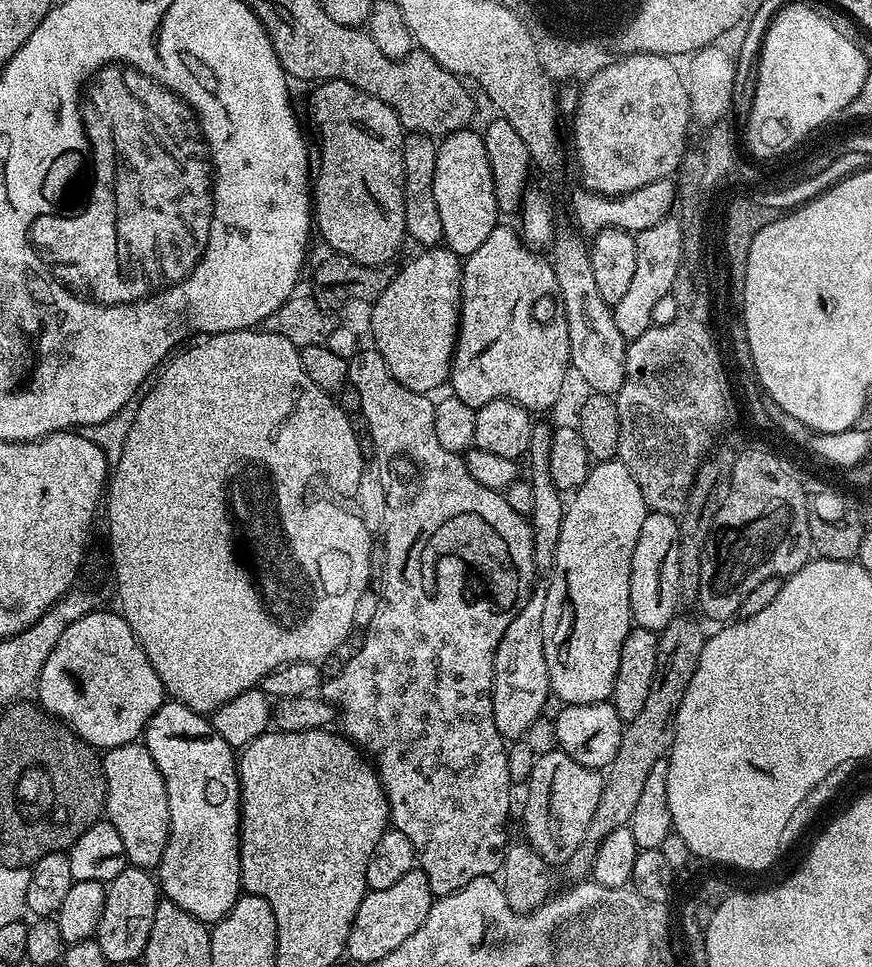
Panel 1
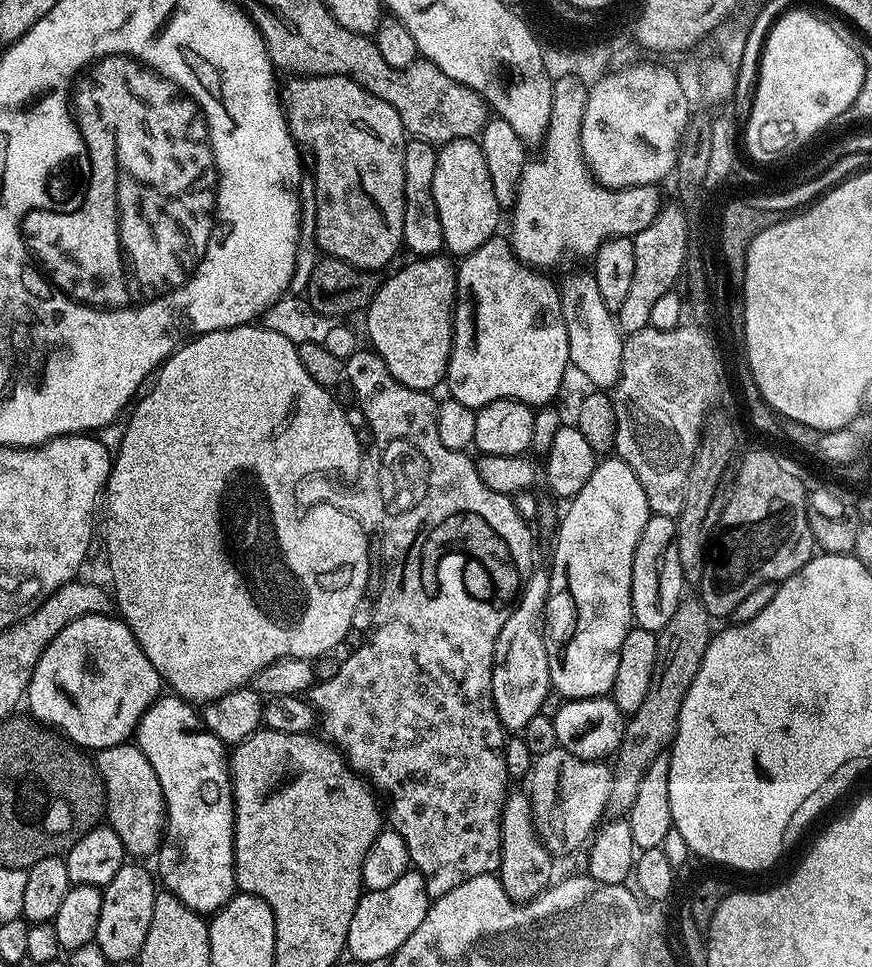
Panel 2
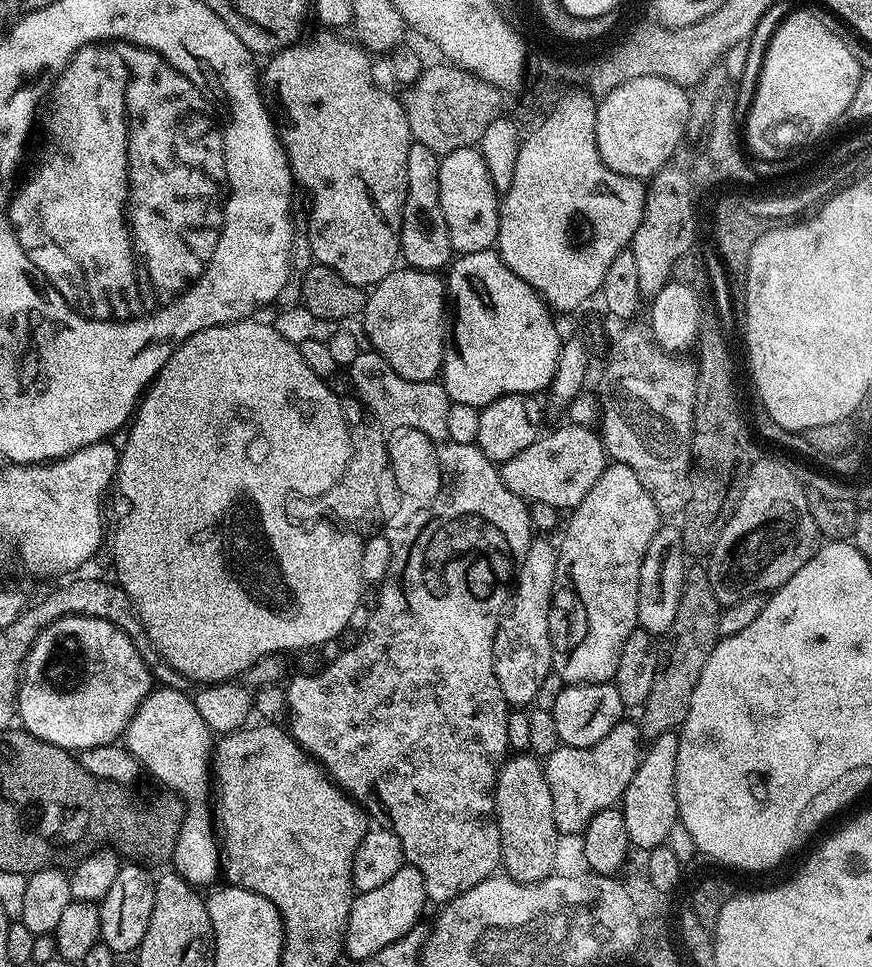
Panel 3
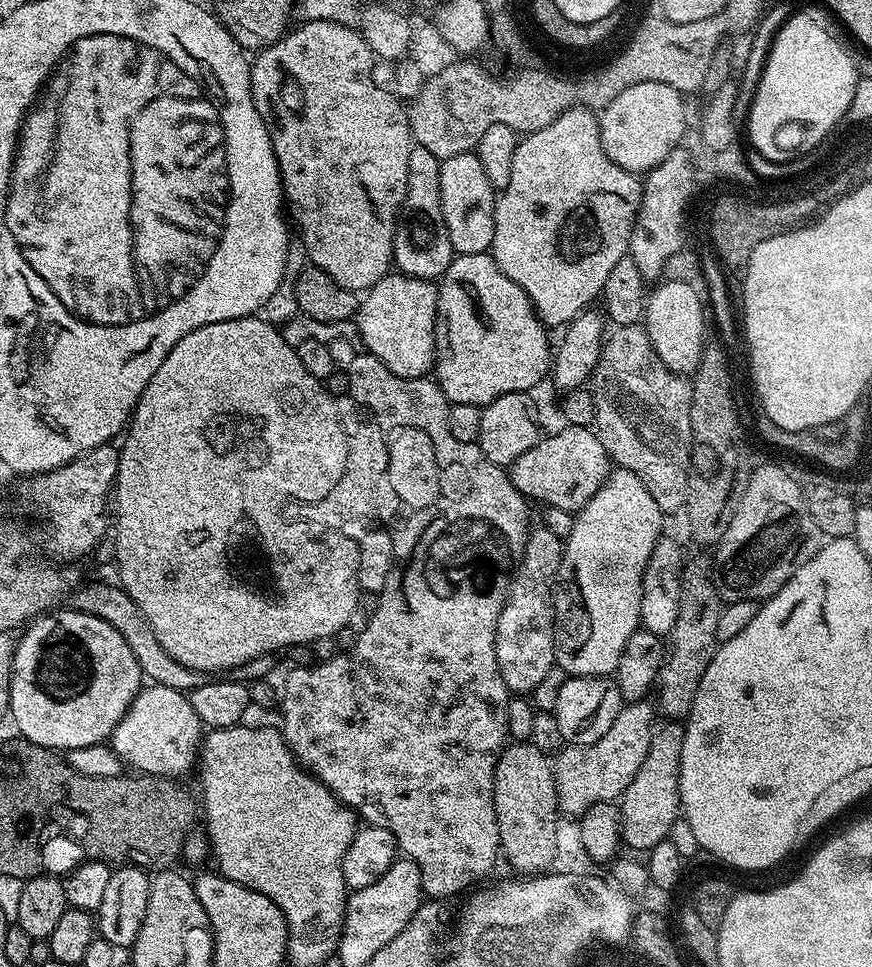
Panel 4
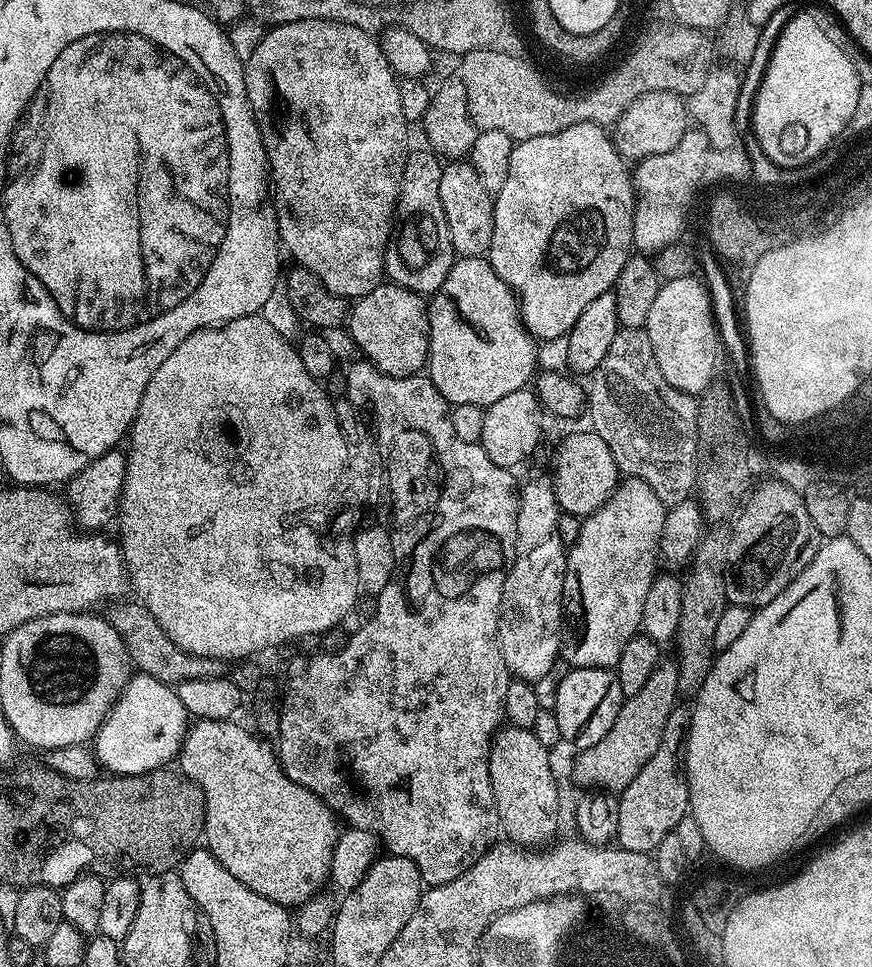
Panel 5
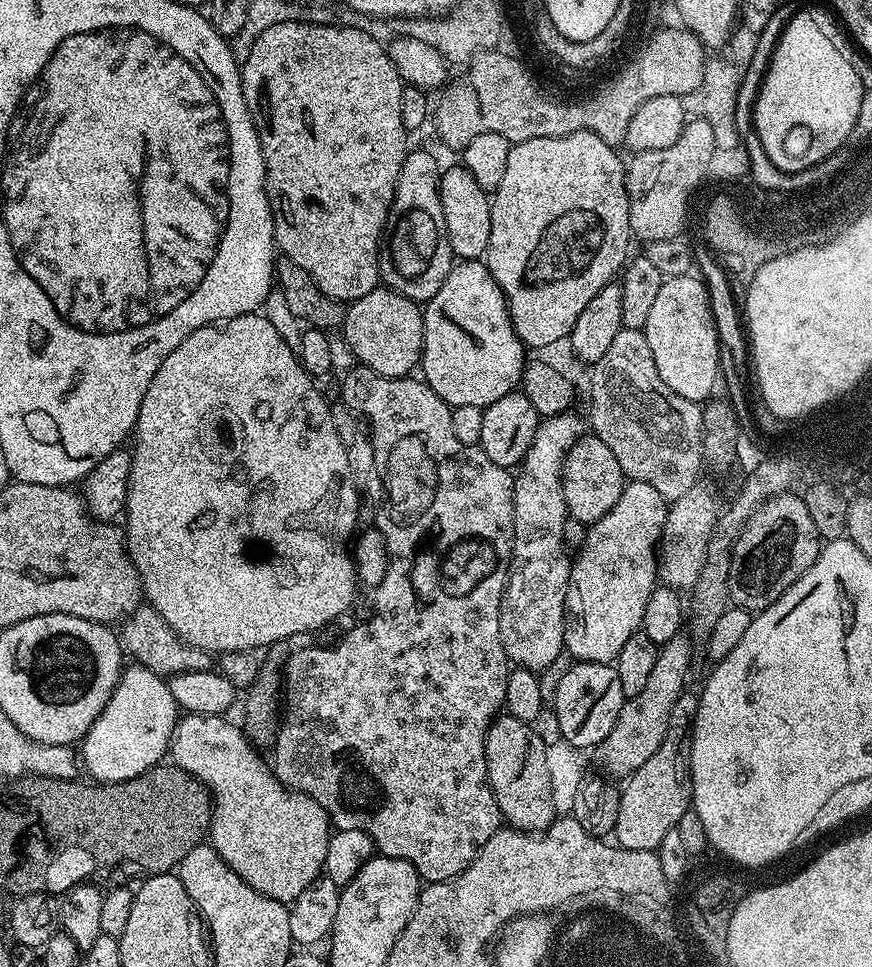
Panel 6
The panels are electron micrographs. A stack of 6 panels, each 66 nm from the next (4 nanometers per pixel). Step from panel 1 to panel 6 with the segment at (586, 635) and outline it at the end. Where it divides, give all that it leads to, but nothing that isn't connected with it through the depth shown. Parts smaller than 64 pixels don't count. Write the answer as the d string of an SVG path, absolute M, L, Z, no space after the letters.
M628 480L618 502L600 520L587 529L584 545L572 560L570 582L564 610L564 646L573 661L586 664L612 664L616 655L636 632L641 631L646 614L646 602L658 586L658 545L668 517L669 501L646 486L646 482Z

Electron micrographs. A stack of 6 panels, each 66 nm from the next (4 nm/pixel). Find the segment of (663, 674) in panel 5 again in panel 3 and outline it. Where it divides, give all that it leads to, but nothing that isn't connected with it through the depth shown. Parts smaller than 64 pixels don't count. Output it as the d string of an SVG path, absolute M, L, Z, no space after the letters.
M621 722L615 724L610 730L610 734L606 734L606 738L599 740L594 746L589 748L559 746L546 757L543 761L544 777L550 788L550 798L554 804L554 822L561 833L583 833L584 827L596 814L613 807L623 797L626 786L630 786L630 778L634 778L636 768L640 765L642 748L639 748L636 743L641 743L641 740L639 723Z

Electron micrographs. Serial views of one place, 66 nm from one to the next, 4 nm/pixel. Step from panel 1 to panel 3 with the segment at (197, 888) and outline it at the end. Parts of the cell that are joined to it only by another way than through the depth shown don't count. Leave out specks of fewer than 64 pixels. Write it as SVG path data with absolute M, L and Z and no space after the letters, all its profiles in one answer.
M157 687L149 692L146 699L129 722L126 729L126 747L134 759L140 761L140 767L156 780L165 784L169 793L175 794L186 802L184 820L180 823L178 838L174 842L174 850L170 857L171 867L187 884L201 886L208 884L222 872L222 848L214 835L214 812L208 809L204 799L210 788L210 765L214 755L214 733L202 722L202 714L198 714L196 701L187 691L179 692L173 688Z

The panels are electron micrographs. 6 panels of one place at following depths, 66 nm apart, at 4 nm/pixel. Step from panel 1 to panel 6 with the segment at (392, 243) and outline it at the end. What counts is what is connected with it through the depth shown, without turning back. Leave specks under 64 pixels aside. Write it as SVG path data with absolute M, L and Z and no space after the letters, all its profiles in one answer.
M304 18L288 20L280 25L262 30L251 41L252 49L240 64L240 85L246 98L246 106L254 118L258 138L262 142L262 158L266 162L266 182L268 201L274 222L274 238L279 255L294 266L302 266L306 274L330 298L341 302L351 302L370 294L381 283L380 249L388 227L388 212L392 208L394 190L398 186L398 173L402 162L410 151L410 133L402 122L402 90L406 86L400 79L394 62L388 56L388 49L379 40L356 28L341 27L339 23L309 23Z

